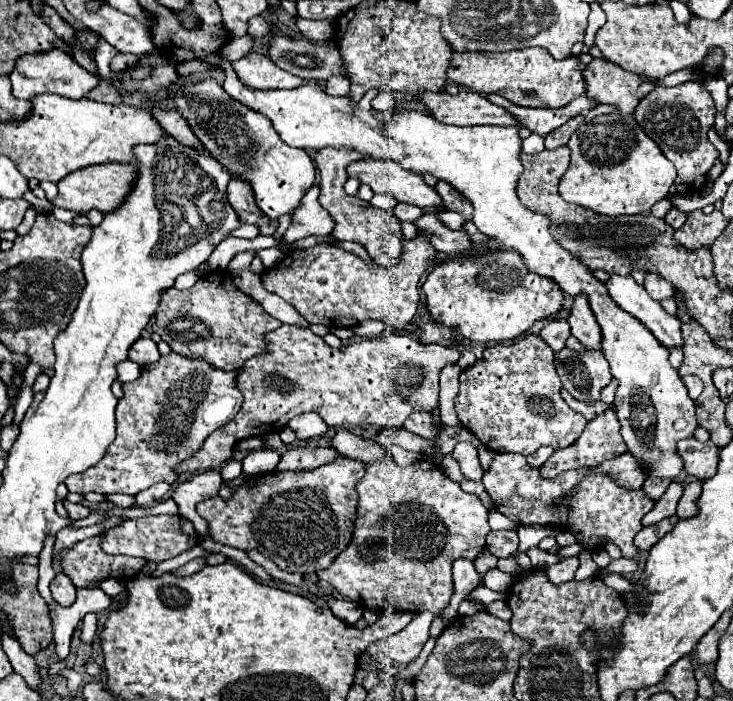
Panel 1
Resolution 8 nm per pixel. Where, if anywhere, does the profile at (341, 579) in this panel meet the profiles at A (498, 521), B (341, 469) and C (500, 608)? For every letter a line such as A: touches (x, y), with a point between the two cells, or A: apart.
A: touches (487, 521)
B: touches (353, 523)
C: apart

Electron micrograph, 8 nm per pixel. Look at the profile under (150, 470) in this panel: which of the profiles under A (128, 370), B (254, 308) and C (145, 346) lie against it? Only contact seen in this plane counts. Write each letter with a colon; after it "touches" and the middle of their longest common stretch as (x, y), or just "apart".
A: touches (135, 379)
B: touches (204, 360)
C: touches (151, 363)

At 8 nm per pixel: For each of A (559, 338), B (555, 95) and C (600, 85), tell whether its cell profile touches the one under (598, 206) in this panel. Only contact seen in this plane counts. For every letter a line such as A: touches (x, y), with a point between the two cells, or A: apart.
A: apart
B: apart
C: touches (624, 114)

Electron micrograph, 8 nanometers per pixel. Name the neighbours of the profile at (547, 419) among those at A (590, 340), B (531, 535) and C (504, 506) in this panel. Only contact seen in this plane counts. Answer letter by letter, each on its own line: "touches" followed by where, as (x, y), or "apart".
A: apart
B: apart
C: touches (511, 452)

